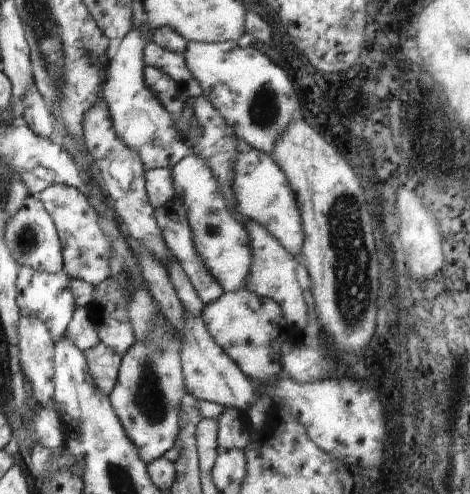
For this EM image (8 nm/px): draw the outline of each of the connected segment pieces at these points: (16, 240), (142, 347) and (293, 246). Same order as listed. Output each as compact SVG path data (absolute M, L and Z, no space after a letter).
M33 195L26 197L21 209L6 222L5 243L20 267L30 267L45 273L57 273L64 268L63 248L54 221L40 199Z
M160 320L151 326L151 334L142 343L135 342L123 354L117 381L108 400L134 444L139 457L148 464L163 457L175 445L181 424L179 406L187 390L181 367L182 338L168 321Z
M240 137L235 138L237 155L234 159L233 191L237 212L245 220L260 223L295 258L299 258L303 243L302 221L295 194L286 175L278 168L270 154L248 146Z

